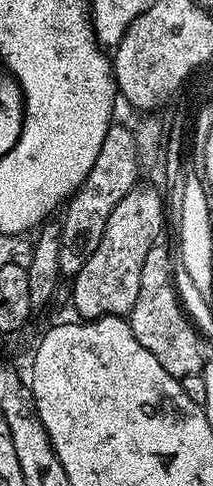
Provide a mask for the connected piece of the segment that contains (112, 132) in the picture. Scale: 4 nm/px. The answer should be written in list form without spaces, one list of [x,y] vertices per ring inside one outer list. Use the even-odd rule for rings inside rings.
[[[117,122],[110,123],[91,170],[68,201],[70,204],[65,212],[65,224],[60,225],[59,266],[62,277],[76,276],[88,256],[95,254],[99,238],[103,238],[103,226],[107,226],[107,218],[111,218],[111,210],[119,206],[119,202],[132,188],[138,187],[137,171],[141,167],[143,161],[137,154],[134,129],[124,128]]]

